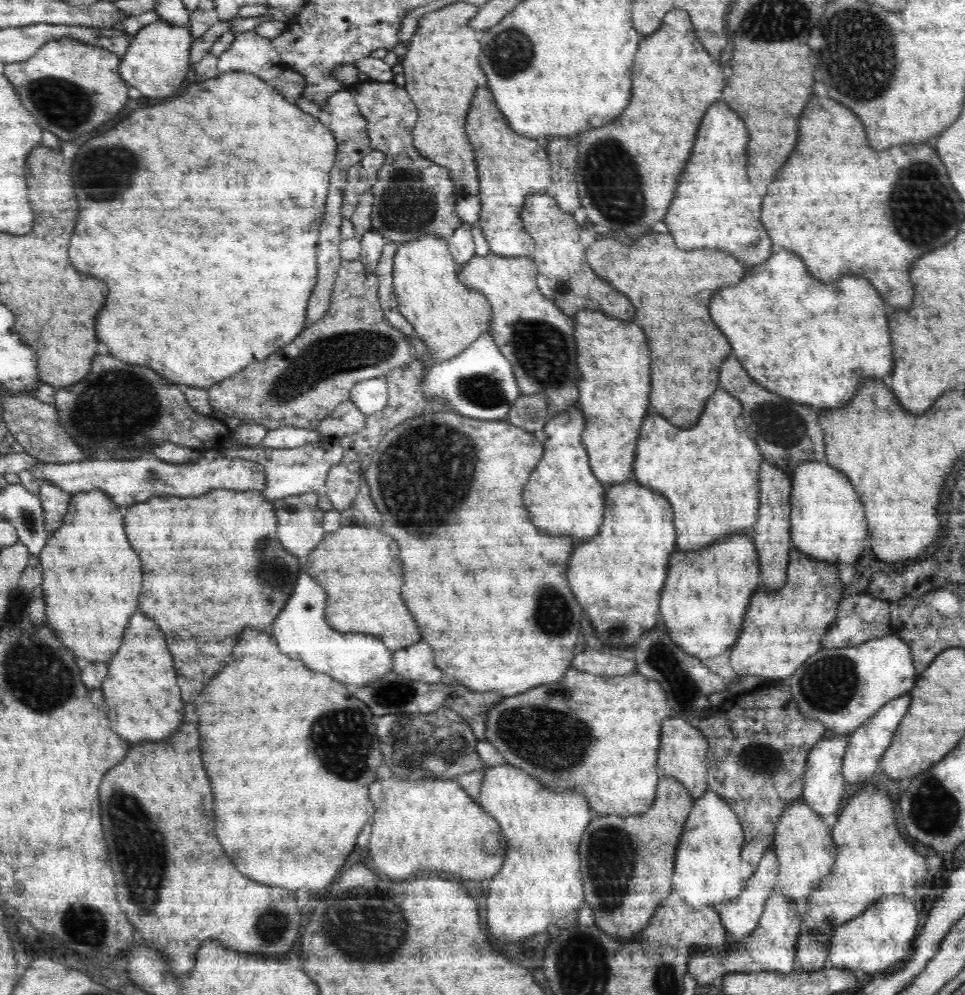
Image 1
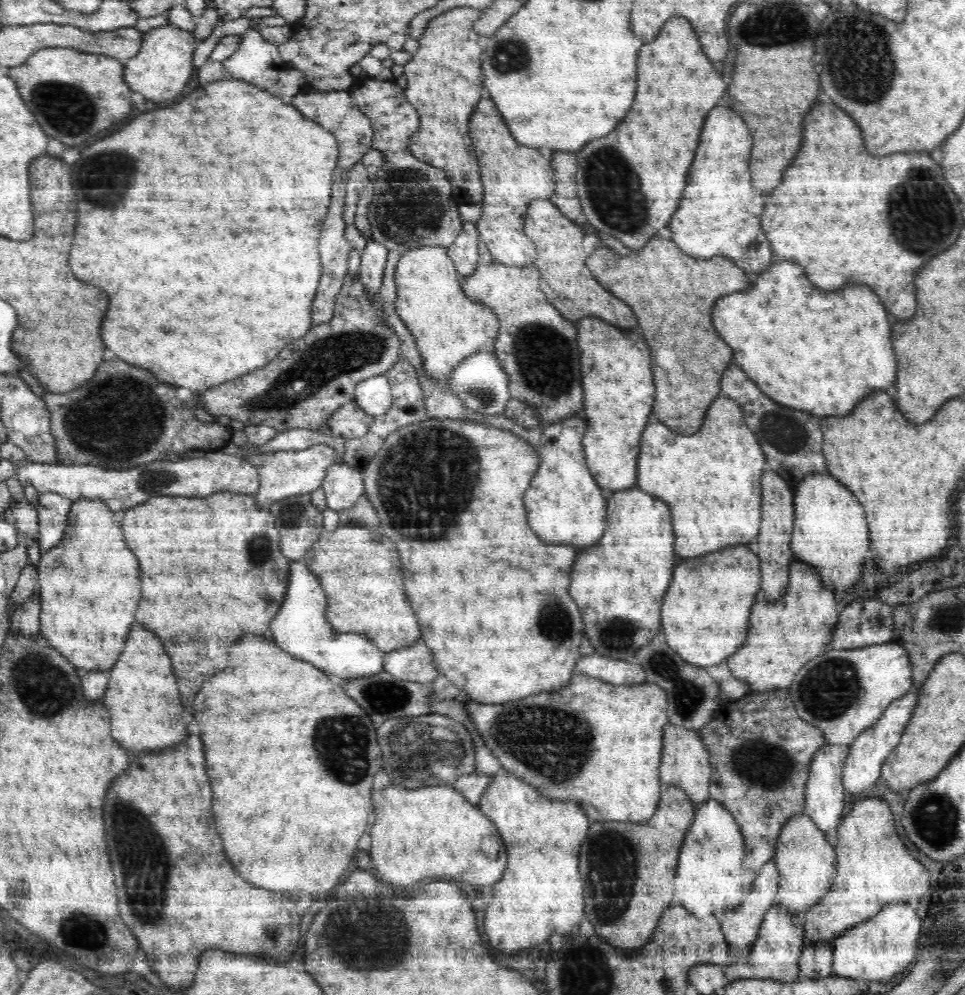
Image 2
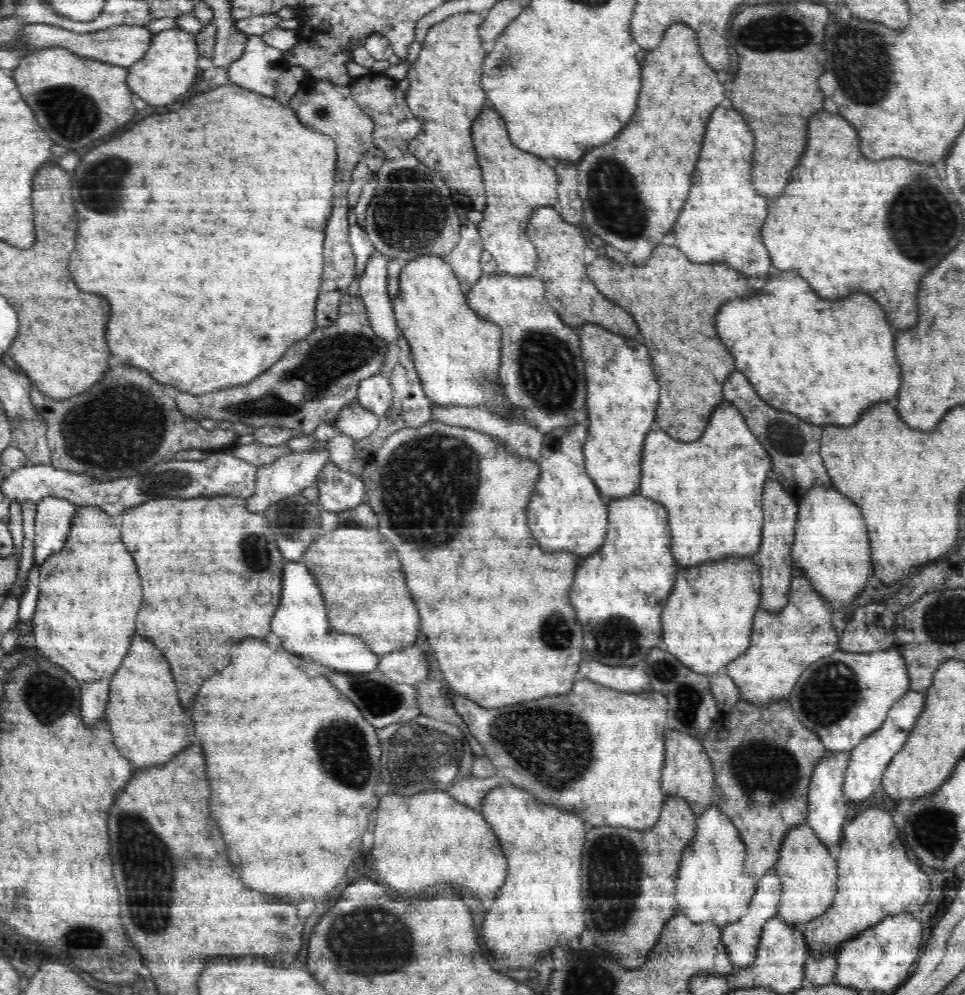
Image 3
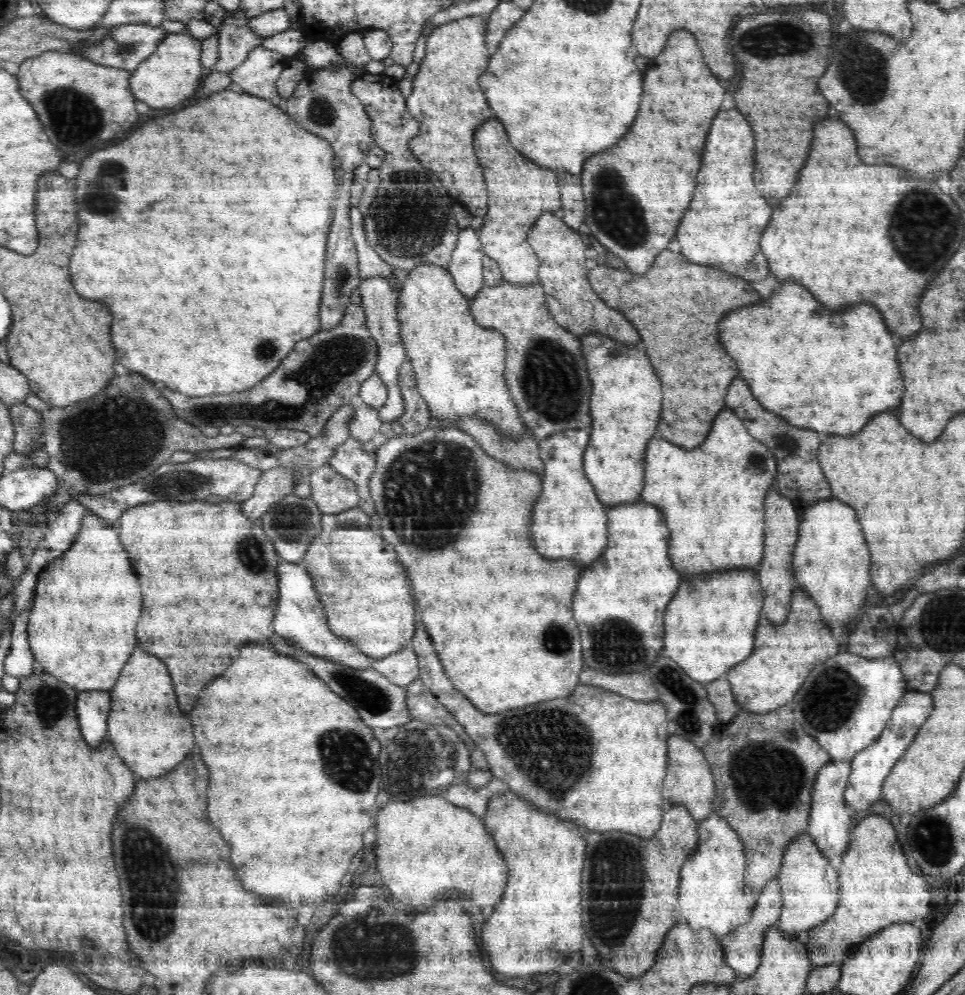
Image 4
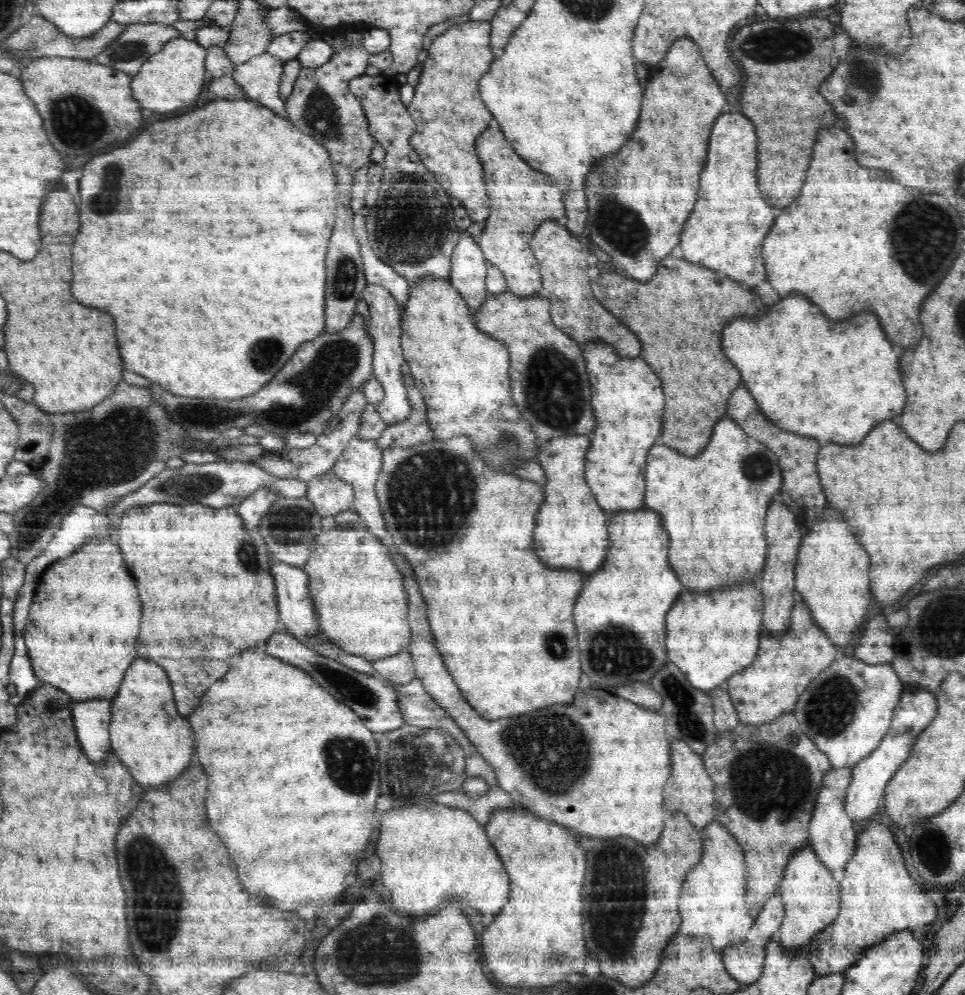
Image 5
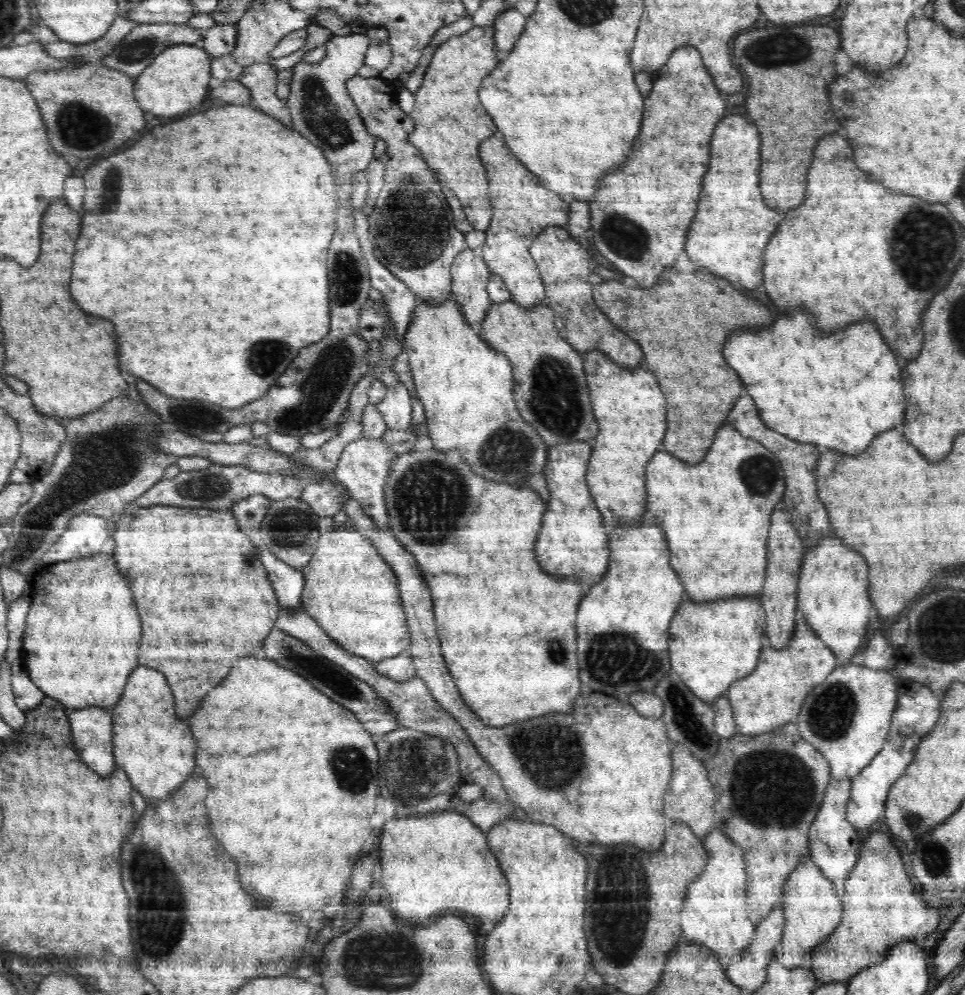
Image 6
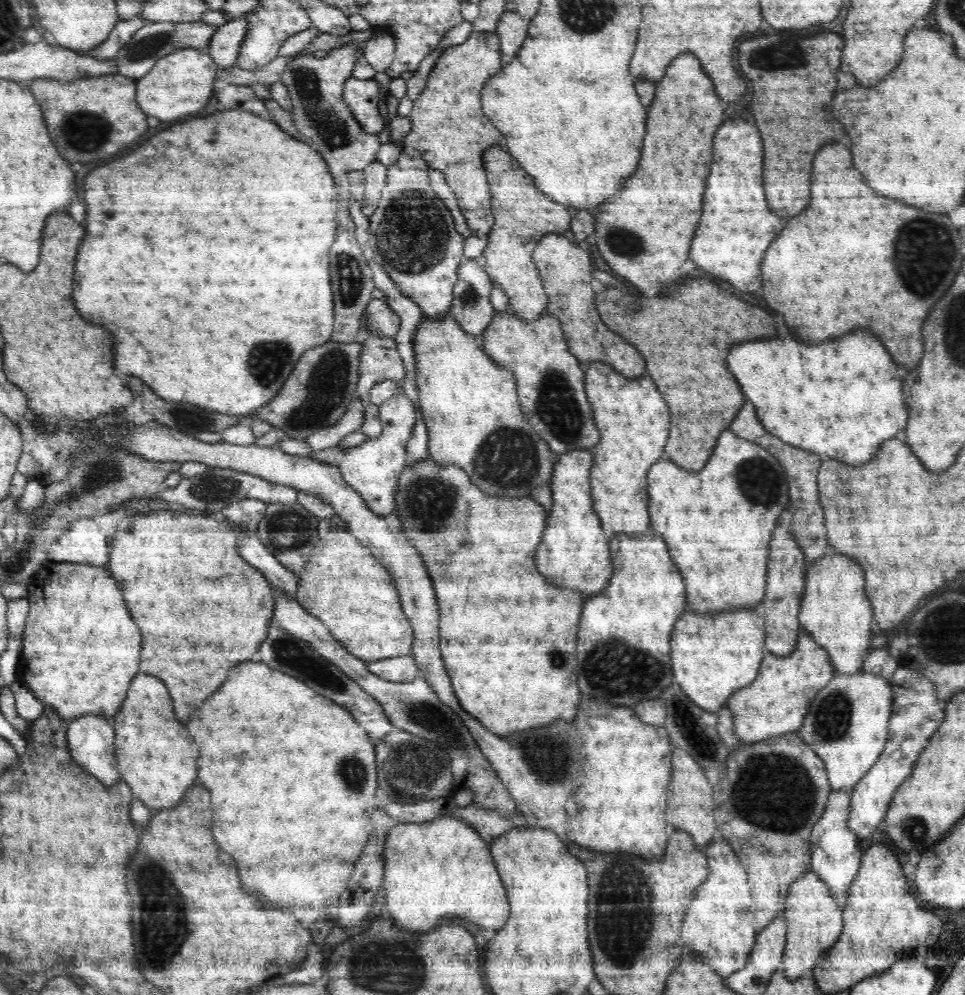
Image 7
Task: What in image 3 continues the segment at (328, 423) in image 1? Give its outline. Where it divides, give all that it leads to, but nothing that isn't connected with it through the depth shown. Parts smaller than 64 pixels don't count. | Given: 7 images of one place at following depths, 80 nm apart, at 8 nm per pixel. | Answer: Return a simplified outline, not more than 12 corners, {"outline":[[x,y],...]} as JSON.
{"outline":[[347,405],[332,425],[354,440],[378,430],[377,414]]}

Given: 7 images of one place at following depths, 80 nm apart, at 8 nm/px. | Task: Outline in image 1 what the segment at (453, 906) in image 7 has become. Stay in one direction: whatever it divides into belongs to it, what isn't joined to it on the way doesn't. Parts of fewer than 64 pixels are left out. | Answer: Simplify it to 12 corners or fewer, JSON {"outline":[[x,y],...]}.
{"outline":[[456,779],[370,786],[370,856],[486,880],[501,826]]}

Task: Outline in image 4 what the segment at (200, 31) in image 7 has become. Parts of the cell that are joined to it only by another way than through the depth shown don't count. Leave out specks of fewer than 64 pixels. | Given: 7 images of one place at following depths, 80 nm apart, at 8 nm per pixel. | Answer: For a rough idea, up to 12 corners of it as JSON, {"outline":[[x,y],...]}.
{"outline":[[142,23],[112,26],[77,54],[132,72],[168,32]]}

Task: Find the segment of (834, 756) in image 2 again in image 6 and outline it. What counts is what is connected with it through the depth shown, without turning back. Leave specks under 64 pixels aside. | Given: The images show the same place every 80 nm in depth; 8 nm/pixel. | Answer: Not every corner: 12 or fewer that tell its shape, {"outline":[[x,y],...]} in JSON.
{"outline":[[832,777],[809,830],[810,858],[833,884],[858,862],[849,777]]}

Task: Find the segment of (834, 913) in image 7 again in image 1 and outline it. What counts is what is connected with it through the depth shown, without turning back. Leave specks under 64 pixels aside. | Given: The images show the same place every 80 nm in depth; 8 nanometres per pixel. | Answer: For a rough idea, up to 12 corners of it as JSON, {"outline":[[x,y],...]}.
{"outline":[[801,797],[775,827],[775,891],[801,905],[830,875],[832,831]]}

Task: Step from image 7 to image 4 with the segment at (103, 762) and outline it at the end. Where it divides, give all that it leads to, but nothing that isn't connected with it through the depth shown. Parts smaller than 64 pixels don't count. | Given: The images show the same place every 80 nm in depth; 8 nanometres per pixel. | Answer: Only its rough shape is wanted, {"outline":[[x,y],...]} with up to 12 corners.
{"outline":[[108,692],[78,696],[78,722],[86,742],[106,734]]}

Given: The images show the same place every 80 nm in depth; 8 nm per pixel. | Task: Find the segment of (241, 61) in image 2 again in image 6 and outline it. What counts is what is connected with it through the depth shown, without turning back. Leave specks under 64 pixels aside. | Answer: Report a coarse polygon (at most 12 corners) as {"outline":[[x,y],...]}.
{"outline":[[271,60],[244,67],[240,82],[256,108],[293,128],[290,109],[276,96]]}

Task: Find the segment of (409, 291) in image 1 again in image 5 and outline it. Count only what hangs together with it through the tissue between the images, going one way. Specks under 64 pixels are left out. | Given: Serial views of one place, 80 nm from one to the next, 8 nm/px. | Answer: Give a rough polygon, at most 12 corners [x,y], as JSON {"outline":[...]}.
{"outline":[[450,278],[410,283],[406,369],[434,439],[513,474],[539,444],[501,339]]}

